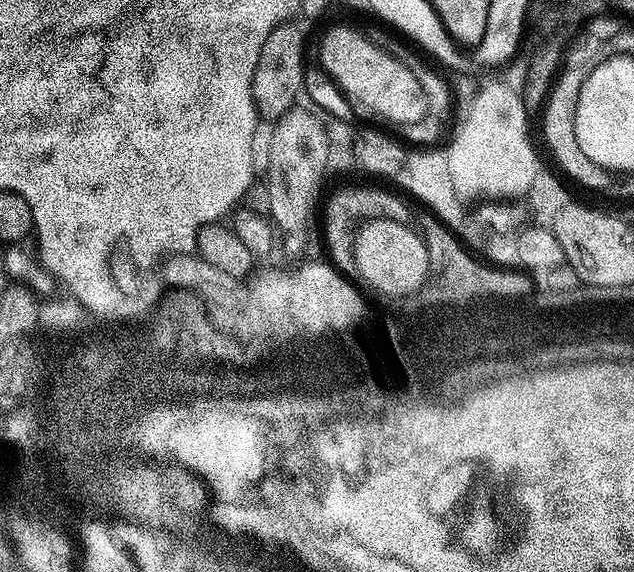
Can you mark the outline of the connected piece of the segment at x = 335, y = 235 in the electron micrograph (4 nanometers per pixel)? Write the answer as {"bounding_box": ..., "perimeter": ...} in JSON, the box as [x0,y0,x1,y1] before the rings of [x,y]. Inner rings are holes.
{"bounding_box":[322,186,412,278],"perimeter":[[[342,186],[329,196],[326,204],[325,202],[323,203],[322,228],[324,224],[324,242],[331,256],[329,256],[331,263],[339,272],[344,274],[344,276],[352,278],[357,275],[357,262],[353,260],[353,244],[356,242],[356,231],[363,221],[371,221],[373,218],[384,218],[394,220],[395,222],[407,223],[411,219],[412,210],[409,210],[407,204],[400,198],[402,196],[399,193],[396,194],[376,186]]]}

